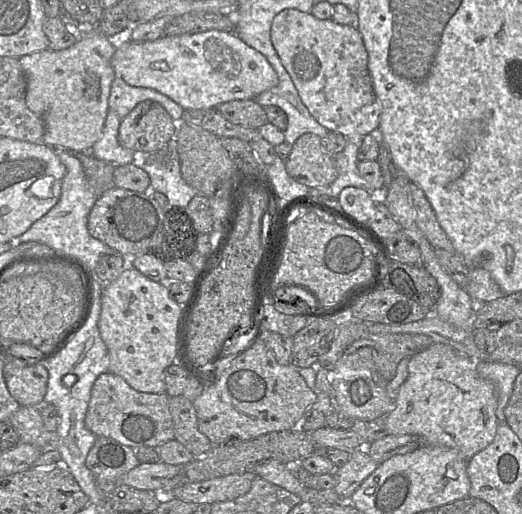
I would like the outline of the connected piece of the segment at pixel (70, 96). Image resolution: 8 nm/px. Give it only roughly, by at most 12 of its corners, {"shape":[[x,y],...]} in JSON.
{"shape":[[84,27],[19,57],[42,143],[90,151],[120,39]]}

